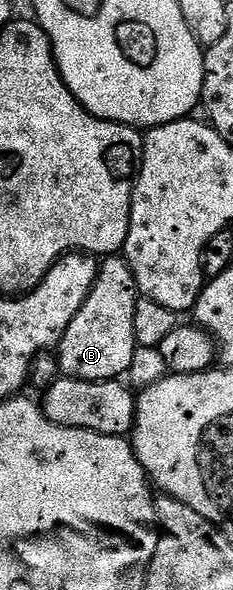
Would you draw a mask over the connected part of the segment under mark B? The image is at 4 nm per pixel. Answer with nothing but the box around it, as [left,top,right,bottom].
[55,254,139,380]

